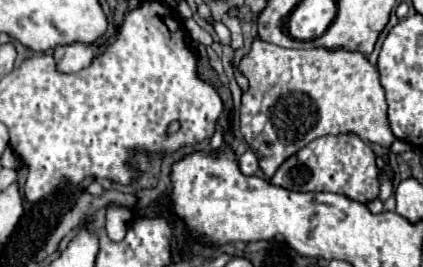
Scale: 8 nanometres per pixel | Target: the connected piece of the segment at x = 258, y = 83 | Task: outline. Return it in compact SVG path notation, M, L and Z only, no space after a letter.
M254 40L250 54L238 66L246 78L250 80L250 92L242 96L240 108L240 132L244 140L250 144L254 154L258 156L262 172L272 178L280 164L296 154L300 148L310 144L312 140L328 134L356 134L362 140L380 144L390 148L396 140L392 128L388 126L388 104L384 98L384 88L378 80L378 70L368 62L368 58L360 52L350 52L344 48L326 50L286 50L276 44Z

